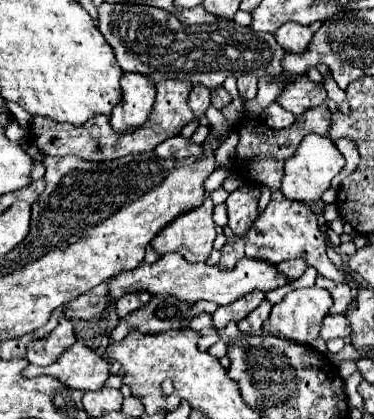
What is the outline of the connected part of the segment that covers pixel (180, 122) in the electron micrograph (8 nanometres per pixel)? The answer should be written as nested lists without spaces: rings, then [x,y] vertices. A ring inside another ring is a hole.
[[[161,80],[159,94],[155,96],[153,112],[143,128],[135,132],[115,132],[109,124],[107,116],[99,116],[99,120],[89,120],[83,128],[71,128],[71,124],[55,124],[55,120],[43,120],[43,116],[33,118],[33,126],[29,130],[29,140],[45,154],[45,156],[79,156],[85,160],[115,160],[125,154],[149,152],[155,150],[163,140],[177,136],[185,124],[193,120],[193,112],[187,106],[187,96],[191,92],[191,84],[181,80]]]

